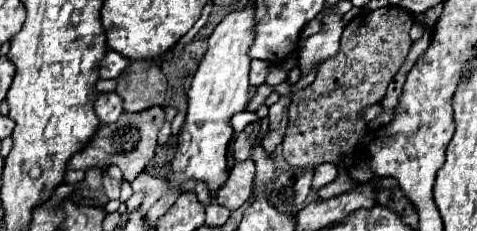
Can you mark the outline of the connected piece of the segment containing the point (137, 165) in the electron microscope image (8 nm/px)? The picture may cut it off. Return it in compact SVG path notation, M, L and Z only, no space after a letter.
M162 106L146 108L146 112L136 112L136 114L124 112L116 124L100 128L94 134L94 138L68 160L66 170L86 170L90 166L104 168L104 166L116 164L122 170L124 180L132 182L152 160L152 156L156 152L156 136L160 132L162 124L164 124L164 108Z

